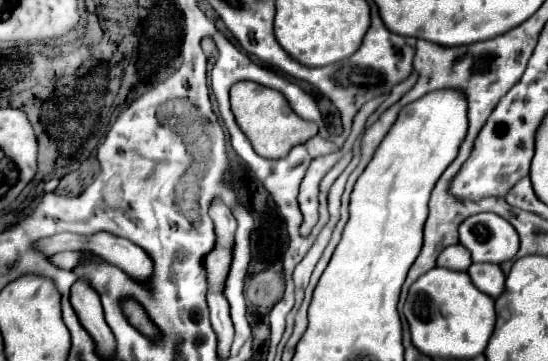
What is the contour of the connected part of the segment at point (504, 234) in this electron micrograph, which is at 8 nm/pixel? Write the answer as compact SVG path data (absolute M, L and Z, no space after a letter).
M473 214L465 218L459 226L459 244L463 244L469 252L473 262L493 262L501 264L505 260L515 258L519 250L519 236L515 228L497 214Z

